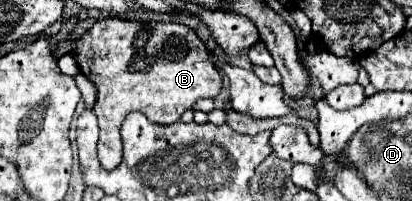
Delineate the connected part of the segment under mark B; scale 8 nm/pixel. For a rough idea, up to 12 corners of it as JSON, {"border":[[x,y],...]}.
{"border":[[98,19],[70,39],[98,89],[98,157],[122,161],[120,125],[176,123],[222,89],[182,23]]}

